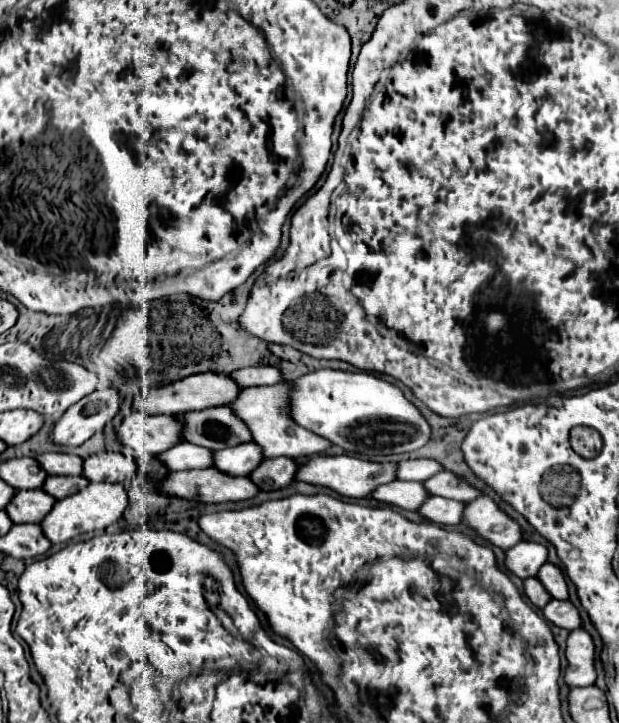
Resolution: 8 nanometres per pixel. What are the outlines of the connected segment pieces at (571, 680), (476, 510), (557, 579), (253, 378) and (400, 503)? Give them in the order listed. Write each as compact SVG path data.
M576 628L570 632L566 640L566 660L568 660L568 668L564 672L566 686L582 688L594 684L596 680L594 642L586 630Z
M478 496L476 500L466 504L462 522L472 528L480 538L502 550L508 550L522 540L522 530L518 522L506 516L488 496Z
M544 564L536 578L540 580L540 584L544 586L544 590L556 598L556 600L568 600L568 586L566 586L566 580L564 580L564 574L558 566L554 564Z
M258 366L258 368L240 368L228 374L240 388L248 386L272 386L282 380L282 374L274 366Z
M388 482L378 486L368 498L378 500L386 506L398 506L402 510L416 510L426 498L426 490L422 490L420 482Z

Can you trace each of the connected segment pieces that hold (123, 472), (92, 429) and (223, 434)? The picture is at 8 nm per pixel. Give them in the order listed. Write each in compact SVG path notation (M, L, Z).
M102 452L102 454L88 456L88 464L94 464L94 468L86 468L86 460L84 460L82 476L86 480L122 484L122 486L125 486L122 482L135 474L138 467L133 459L118 452Z
M114 388L94 390L70 410L66 410L52 426L50 440L56 446L80 446L92 434L102 430L110 418L120 410L122 398Z
M228 406L204 408L198 412L184 412L178 414L182 422L182 440L204 446L208 450L220 450L238 446L244 442L252 442L250 430L230 414Z

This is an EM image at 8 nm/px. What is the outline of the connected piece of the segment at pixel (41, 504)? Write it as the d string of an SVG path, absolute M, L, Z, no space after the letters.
M22 490L12 496L4 512L14 524L38 524L44 514L50 512L54 506L54 498L50 498L46 492L38 490Z

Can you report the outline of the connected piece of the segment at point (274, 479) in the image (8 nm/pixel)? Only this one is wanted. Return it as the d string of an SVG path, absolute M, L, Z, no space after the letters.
M270 458L264 460L260 466L256 466L248 478L260 488L260 490L276 490L284 488L294 480L294 474L298 470L298 464L292 458Z

